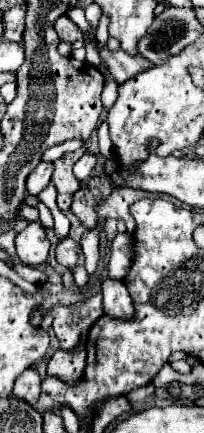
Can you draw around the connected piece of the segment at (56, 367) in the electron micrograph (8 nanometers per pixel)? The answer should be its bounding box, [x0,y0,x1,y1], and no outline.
[48,343,86,381]

